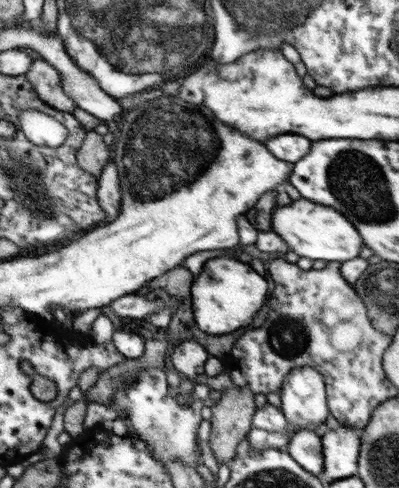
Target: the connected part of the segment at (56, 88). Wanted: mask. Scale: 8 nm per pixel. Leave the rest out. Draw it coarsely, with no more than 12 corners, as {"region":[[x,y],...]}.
{"region":[[47,60],[32,61],[24,76],[40,99],[73,113],[79,105],[65,91],[60,71]]}

